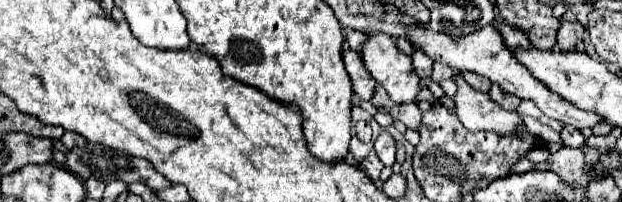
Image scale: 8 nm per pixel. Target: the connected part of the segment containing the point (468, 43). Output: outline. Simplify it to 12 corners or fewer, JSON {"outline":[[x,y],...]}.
{"outline":[[405,24],[415,50],[453,70],[497,82],[575,128],[601,122],[549,92],[493,24],[449,36]]}

